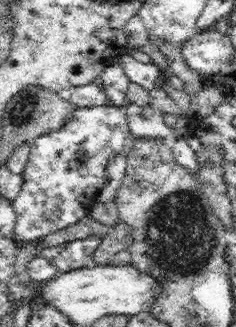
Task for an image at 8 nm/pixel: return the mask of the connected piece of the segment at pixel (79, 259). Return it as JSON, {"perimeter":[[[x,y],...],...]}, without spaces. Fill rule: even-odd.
{"perimeter":[[[90,235],[86,239],[75,239],[63,242],[56,247],[48,246],[38,251],[54,263],[58,272],[68,272],[87,267],[91,263],[93,253],[99,248],[101,239]]]}

